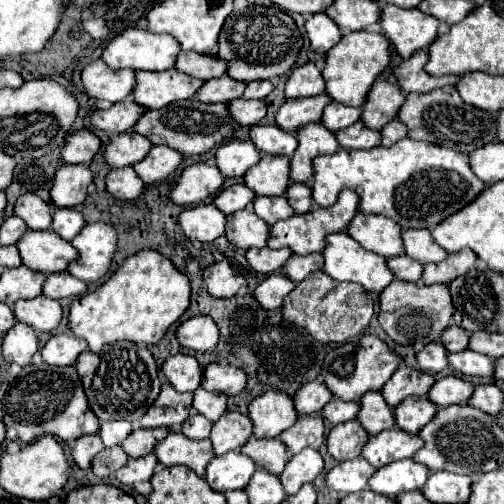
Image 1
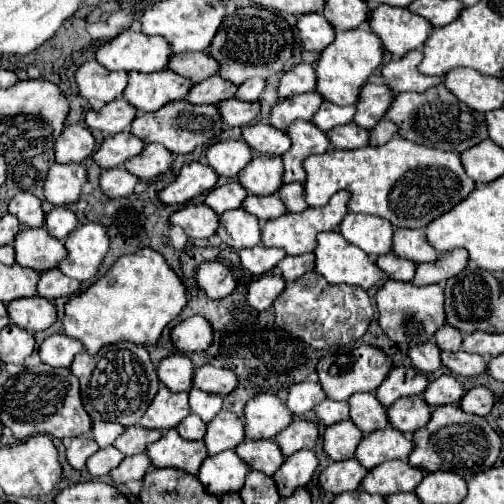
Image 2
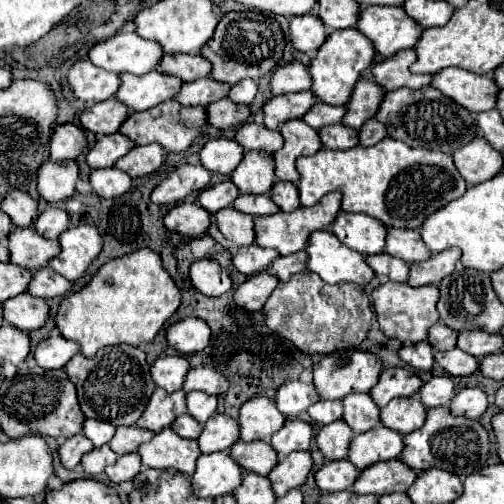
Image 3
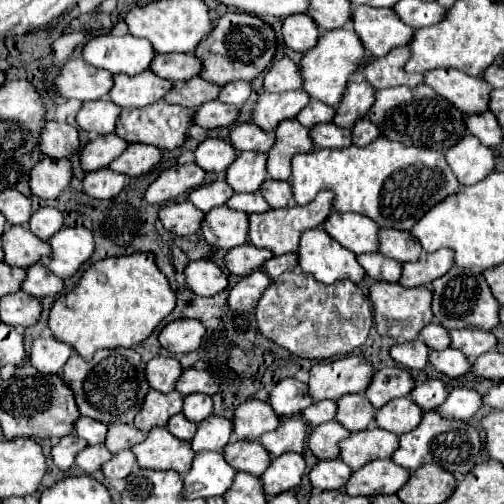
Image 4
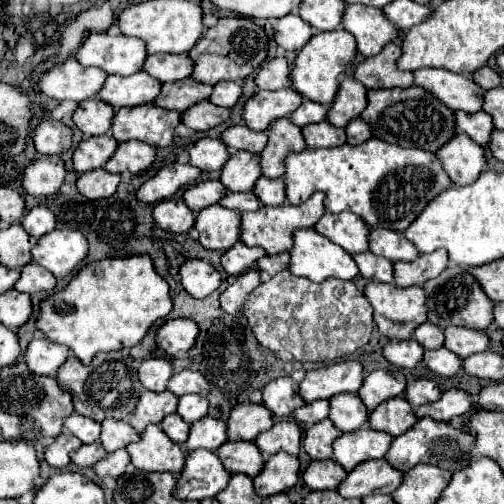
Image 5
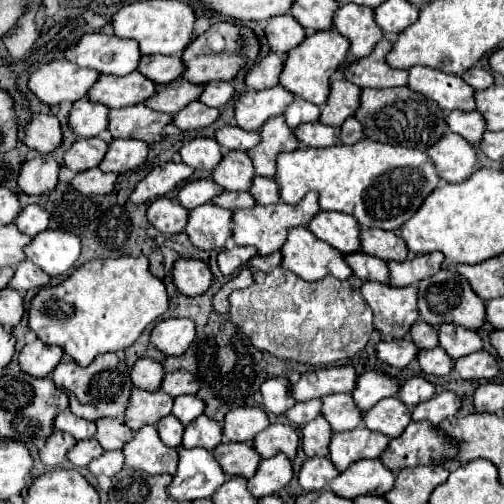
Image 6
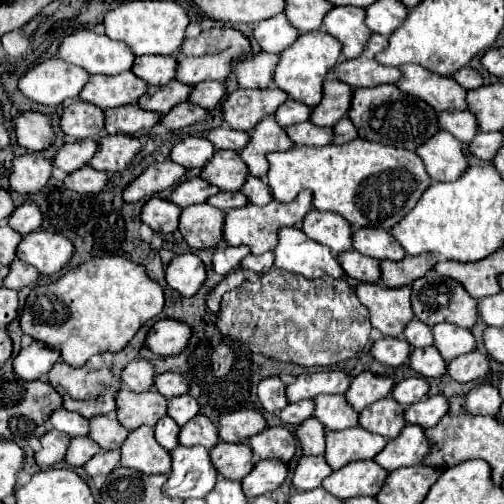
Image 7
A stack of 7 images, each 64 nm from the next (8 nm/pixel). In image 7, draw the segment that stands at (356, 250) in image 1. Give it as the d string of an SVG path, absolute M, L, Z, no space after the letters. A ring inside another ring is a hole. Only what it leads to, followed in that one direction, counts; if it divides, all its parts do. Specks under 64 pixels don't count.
M282 228L274 254L276 268L300 274L304 278L320 278L326 274L334 278L344 276L334 252L328 246L316 244L304 236L300 228Z

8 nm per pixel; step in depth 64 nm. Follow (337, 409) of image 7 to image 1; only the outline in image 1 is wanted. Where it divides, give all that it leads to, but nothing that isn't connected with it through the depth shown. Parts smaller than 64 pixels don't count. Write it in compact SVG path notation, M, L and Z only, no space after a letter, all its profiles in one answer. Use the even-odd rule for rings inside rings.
M368 392L360 398L360 414L358 414L358 422L366 428L366 432L370 436L376 436L382 430L394 428L396 426L396 418L392 408L386 404L386 400L382 398L380 392Z

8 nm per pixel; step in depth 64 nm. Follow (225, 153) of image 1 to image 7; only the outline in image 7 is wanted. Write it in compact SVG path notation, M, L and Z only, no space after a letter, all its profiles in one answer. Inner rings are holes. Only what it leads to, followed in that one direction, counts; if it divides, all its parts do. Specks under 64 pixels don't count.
M188 136L174 146L170 158L186 168L204 168L214 154L216 154L216 148L210 144L208 138Z

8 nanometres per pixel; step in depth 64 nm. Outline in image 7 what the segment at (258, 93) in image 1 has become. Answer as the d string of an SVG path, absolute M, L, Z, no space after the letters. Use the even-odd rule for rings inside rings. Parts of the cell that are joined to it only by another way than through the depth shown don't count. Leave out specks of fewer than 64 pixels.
M200 82L194 86L190 102L212 110L224 100L224 96L226 96L226 82Z

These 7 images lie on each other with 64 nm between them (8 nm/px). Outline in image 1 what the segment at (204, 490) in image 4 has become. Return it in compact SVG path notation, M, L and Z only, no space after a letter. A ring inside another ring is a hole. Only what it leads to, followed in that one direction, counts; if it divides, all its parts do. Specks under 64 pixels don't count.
M228 452L224 456L216 456L208 464L206 480L216 492L242 490L254 472L256 464L248 456L242 452Z

